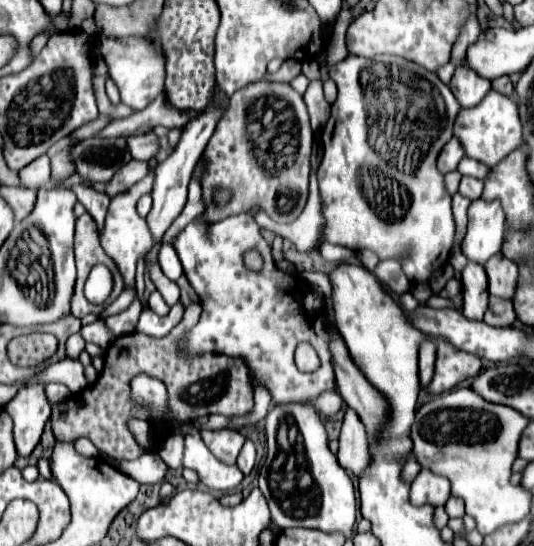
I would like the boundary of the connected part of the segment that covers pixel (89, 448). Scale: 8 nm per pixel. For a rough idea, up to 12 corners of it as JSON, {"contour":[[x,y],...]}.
{"contour":[[78,439],[77,452],[88,458],[97,458],[99,451],[91,441]]}

